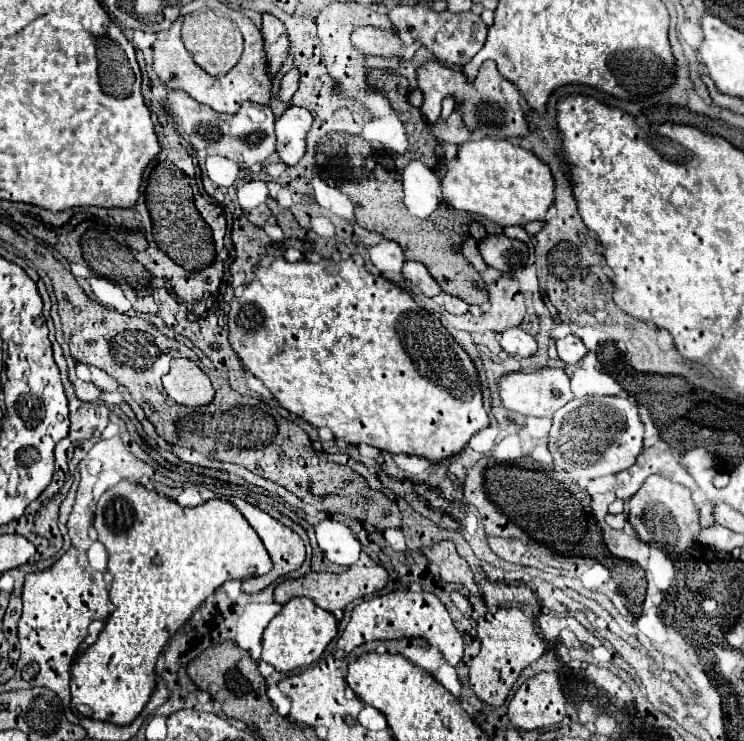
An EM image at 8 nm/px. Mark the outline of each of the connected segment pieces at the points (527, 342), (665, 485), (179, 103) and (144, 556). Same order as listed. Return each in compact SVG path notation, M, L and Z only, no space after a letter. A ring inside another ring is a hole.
M511 327L511 329L503 331L501 333L501 347L509 355L521 355L521 357L529 357L537 351L535 339L529 333L525 333L521 327Z
M659 475L649 477L645 481L645 485L629 499L629 523L633 525L633 529L637 531L637 535L643 541L653 541L659 547L677 551L677 553L683 553L685 547L693 547L693 543L697 543L695 539L701 529L699 515L693 505L693 499L691 499L691 491L687 487L677 485L677 483L673 483L665 477L659 477Z
M167 91L169 107L181 117L185 139L197 149L207 155L221 155L233 159L241 169L249 169L255 163L263 163L271 153L275 153L275 115L271 107L259 103L243 103L235 115L225 115L211 111L209 107L193 101L185 93Z
M125 479L101 495L93 527L109 555L115 611L97 643L71 663L71 707L91 719L127 725L155 689L157 657L197 605L225 581L265 575L273 563L259 535L233 503L211 499L197 507L181 507L155 489Z

